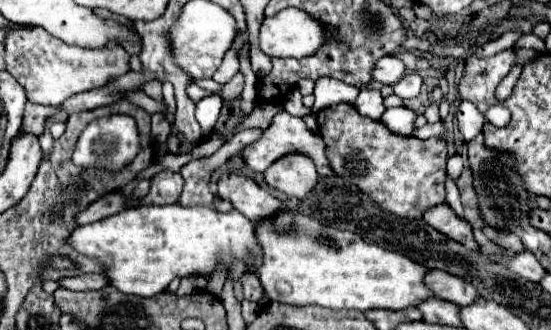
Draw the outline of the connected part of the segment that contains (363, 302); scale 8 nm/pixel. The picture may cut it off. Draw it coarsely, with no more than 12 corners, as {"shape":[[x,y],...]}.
{"shape":[[299,212],[256,227],[272,301],[418,307],[428,267]]}

